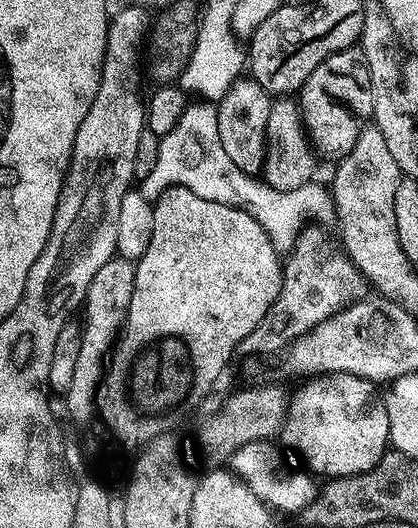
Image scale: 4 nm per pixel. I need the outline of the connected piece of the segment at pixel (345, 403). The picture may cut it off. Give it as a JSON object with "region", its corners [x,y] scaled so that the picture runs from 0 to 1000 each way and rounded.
{"region":[[[773,708],[732,723],[711,748],[689,756],[670,835],[713,852],[751,900],[778,898],[780,907],[892,888],[933,843],[926,773],[919,752],[902,748],[904,733],[847,708]]]}

